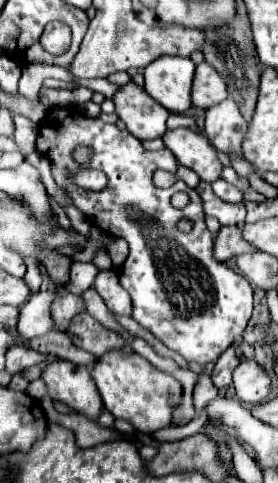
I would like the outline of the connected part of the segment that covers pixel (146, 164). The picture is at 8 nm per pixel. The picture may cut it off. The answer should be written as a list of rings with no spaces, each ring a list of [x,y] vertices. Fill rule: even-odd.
[[[53,108],[47,112],[39,130],[37,148],[49,156],[55,182],[67,190],[73,204],[87,220],[107,234],[127,240],[129,256],[121,266],[119,282],[129,292],[133,318],[141,326],[147,326],[163,344],[179,352],[187,362],[197,362],[201,366],[215,362],[237,338],[241,338],[251,318],[253,290],[241,274],[213,258],[213,234],[205,226],[197,190],[191,190],[183,180],[177,180],[167,190],[153,184],[155,170],[177,172],[177,158],[171,150],[163,148],[159,152],[149,152],[137,138],[127,134],[127,130],[117,128],[117,124],[105,124],[99,118],[89,118],[83,112],[69,108]],[[79,144],[91,146],[95,152],[87,166],[79,166],[71,158],[73,148]],[[83,168],[101,170],[109,180],[107,188],[93,192],[77,186],[71,176]],[[175,192],[189,194],[191,200],[185,208],[171,206],[171,196]],[[181,218],[193,222],[191,232],[177,228]]]

